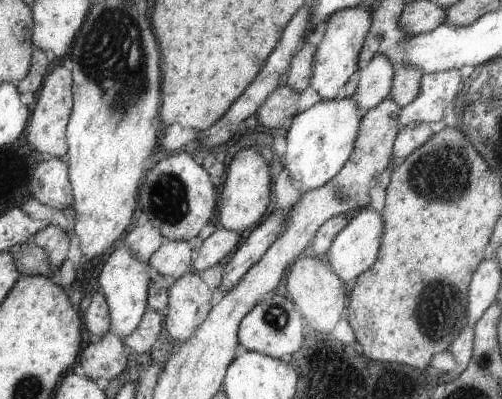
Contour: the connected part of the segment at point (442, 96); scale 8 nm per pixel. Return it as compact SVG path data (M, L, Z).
M459 69L425 73L420 80L420 95L411 104L402 107L401 112L398 114L401 126L414 124L414 122L427 124L439 122L445 116L445 110L455 104L454 100L458 97L464 84Z

